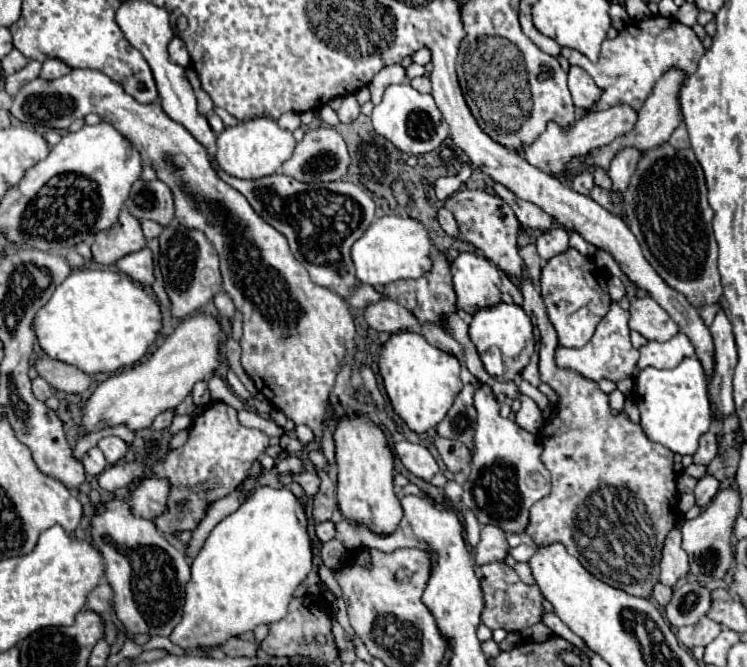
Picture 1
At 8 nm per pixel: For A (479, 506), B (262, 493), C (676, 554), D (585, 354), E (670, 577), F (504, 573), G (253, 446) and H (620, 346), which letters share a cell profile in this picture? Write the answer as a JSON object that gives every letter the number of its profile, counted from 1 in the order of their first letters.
{"A":1,"B":2,"C":3,"D":4,"E":3,"F":5,"G":6,"H":4}

